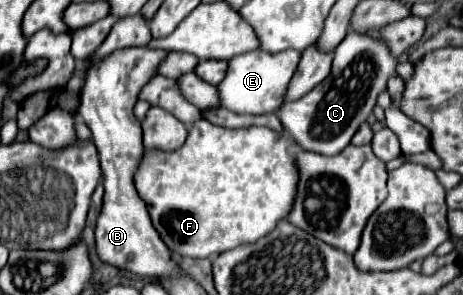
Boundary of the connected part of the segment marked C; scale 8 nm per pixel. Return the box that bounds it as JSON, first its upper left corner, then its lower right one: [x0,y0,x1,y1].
[276,31,398,155]

